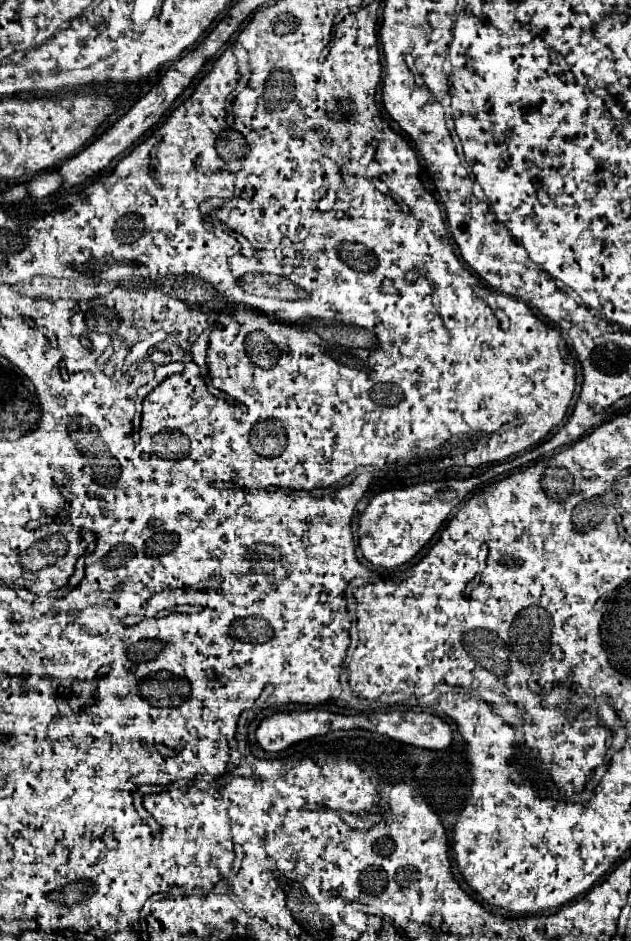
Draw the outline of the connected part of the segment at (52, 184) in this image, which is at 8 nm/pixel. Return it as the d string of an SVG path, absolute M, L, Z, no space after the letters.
M49 170L37 178L33 178L31 182L27 182L27 190L33 198L45 198L55 194L63 184L63 178L57 174L57 170Z

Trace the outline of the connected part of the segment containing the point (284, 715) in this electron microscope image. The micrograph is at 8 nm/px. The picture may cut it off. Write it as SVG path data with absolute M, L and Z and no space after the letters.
M327 710L277 712L259 724L257 742L267 752L283 752L293 744L323 736L331 730L347 730L347 716Z

